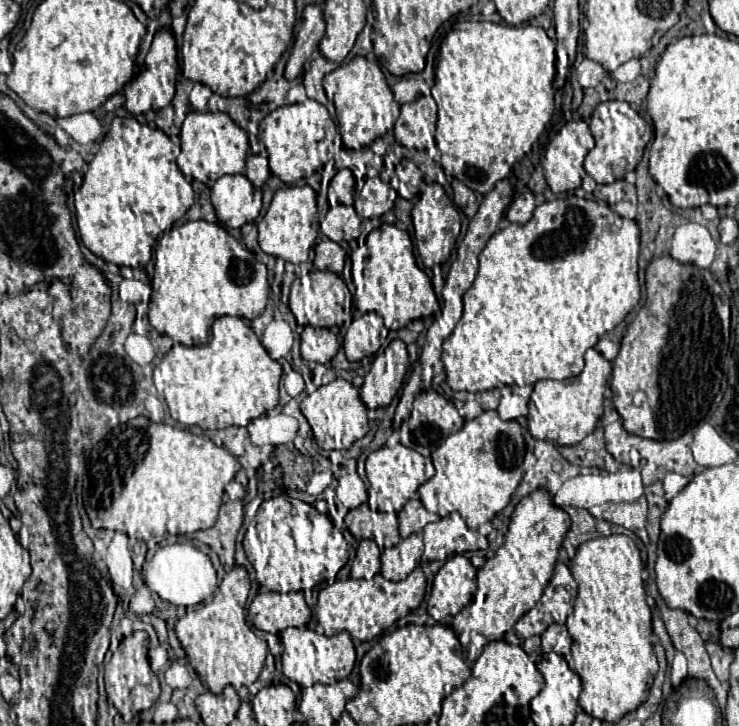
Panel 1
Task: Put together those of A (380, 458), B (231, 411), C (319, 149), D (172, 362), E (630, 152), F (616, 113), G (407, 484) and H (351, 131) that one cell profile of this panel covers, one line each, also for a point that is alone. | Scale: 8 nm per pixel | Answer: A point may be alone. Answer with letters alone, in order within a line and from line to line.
A G
B D
C
E F
H

